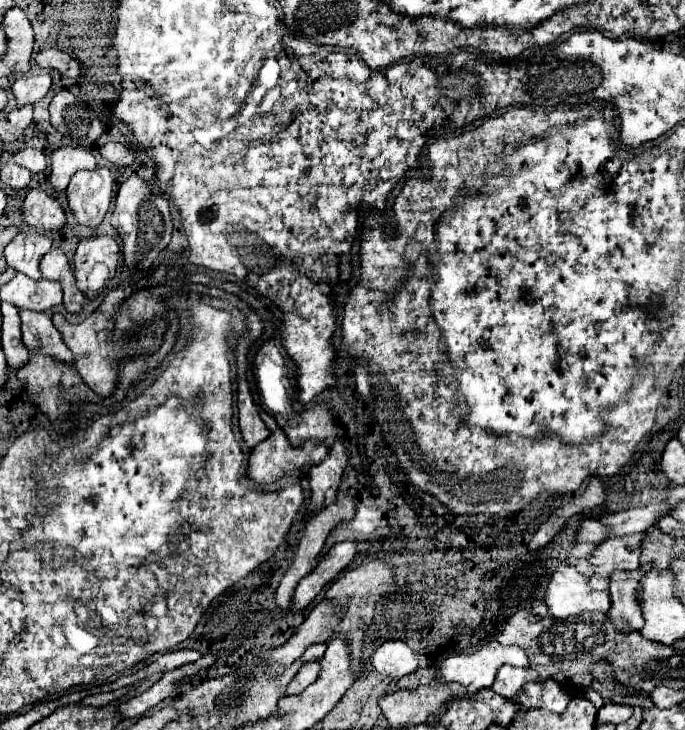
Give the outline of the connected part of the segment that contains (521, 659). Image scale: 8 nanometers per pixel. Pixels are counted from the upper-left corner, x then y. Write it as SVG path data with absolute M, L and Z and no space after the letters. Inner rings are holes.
M489 642L473 654L453 654L445 658L439 666L439 672L443 682L457 682L465 686L469 694L473 694L493 684L497 668L501 668L501 664L525 668L529 666L529 660L519 646Z

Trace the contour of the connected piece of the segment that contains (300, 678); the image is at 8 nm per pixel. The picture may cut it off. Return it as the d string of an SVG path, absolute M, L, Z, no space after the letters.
M319 662L303 664L303 666L297 670L297 674L293 676L293 680L289 682L285 694L289 694L289 696L293 696L293 694L301 694L309 684L313 684L313 682L317 680L317 676L319 676L319 668L321 668Z

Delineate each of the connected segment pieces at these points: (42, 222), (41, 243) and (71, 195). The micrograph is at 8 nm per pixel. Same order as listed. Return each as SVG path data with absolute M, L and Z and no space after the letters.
M39 188L29 190L29 194L23 202L21 216L27 226L43 230L43 232L61 230L65 224L65 212L63 212L61 204Z
M19 232L5 248L7 266L33 278L41 278L39 262L51 250L51 240L41 232Z
M99 166L95 170L77 172L67 186L69 210L77 222L89 228L97 228L109 210L115 186L115 172Z

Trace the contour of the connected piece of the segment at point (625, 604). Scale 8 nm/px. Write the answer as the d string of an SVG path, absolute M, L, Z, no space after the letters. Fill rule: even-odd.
M641 566L639 570L617 570L609 578L609 591L611 608L608 614L611 617L621 617L629 630L641 630L643 628L643 614L639 606L639 588L641 578L649 572L649 568Z

